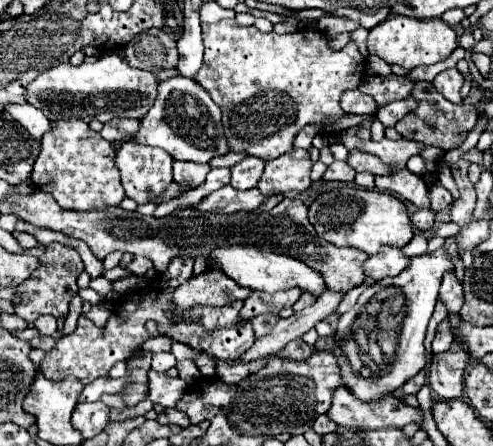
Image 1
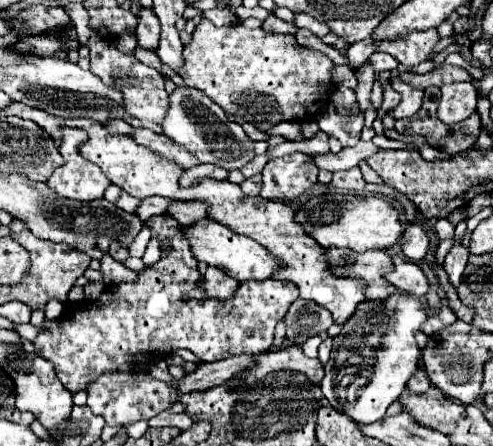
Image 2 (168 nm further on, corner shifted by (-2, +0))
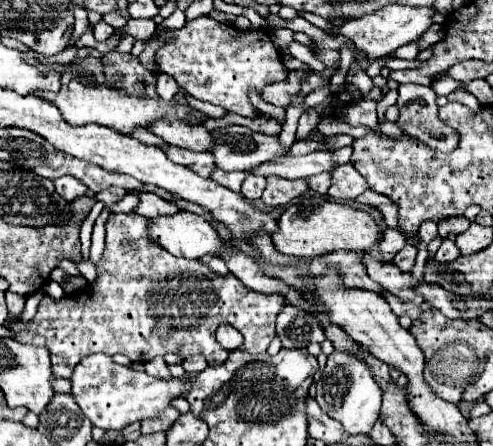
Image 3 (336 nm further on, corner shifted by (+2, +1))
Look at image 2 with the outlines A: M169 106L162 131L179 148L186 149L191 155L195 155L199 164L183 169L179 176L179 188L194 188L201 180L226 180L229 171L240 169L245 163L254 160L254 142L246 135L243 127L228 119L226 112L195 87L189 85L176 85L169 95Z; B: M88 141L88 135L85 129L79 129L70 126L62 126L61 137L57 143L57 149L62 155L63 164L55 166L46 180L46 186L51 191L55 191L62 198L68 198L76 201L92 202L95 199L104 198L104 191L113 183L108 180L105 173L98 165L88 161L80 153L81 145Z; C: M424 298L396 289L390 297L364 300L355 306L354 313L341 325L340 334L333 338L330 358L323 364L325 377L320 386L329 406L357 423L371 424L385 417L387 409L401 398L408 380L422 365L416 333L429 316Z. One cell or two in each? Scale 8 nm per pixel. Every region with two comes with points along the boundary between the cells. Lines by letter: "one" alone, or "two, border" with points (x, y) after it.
A: two, border (199, 164), (216, 164), (228, 172)
B: one
C: one

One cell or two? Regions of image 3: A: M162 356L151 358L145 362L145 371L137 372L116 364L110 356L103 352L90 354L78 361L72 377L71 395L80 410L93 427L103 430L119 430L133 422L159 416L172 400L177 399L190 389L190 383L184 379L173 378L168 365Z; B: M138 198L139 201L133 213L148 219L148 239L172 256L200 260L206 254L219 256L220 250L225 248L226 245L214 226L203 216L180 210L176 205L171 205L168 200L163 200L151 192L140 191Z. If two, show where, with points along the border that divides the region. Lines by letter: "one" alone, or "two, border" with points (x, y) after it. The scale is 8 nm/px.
A: two, border (145, 372), (164, 380), (172, 378)
B: two, border (180, 210), (176, 210), (169, 215), (157, 215), (148, 219)

